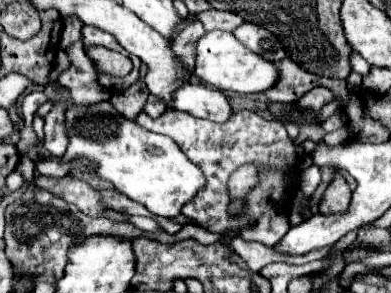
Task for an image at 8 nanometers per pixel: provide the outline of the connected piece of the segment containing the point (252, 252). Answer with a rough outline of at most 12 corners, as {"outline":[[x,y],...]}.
{"outline":[[242,237],[222,239],[258,273],[274,261],[308,263],[326,257],[330,247],[306,255],[284,255]]}

